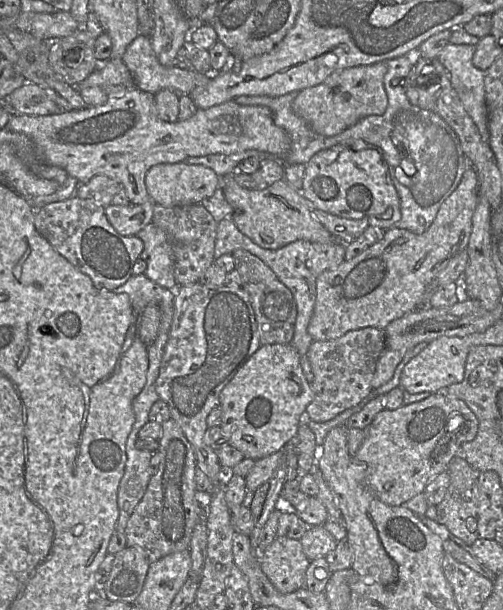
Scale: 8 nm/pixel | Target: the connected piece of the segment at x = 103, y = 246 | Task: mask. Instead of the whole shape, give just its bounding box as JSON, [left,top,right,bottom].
[35,195,144,291]

